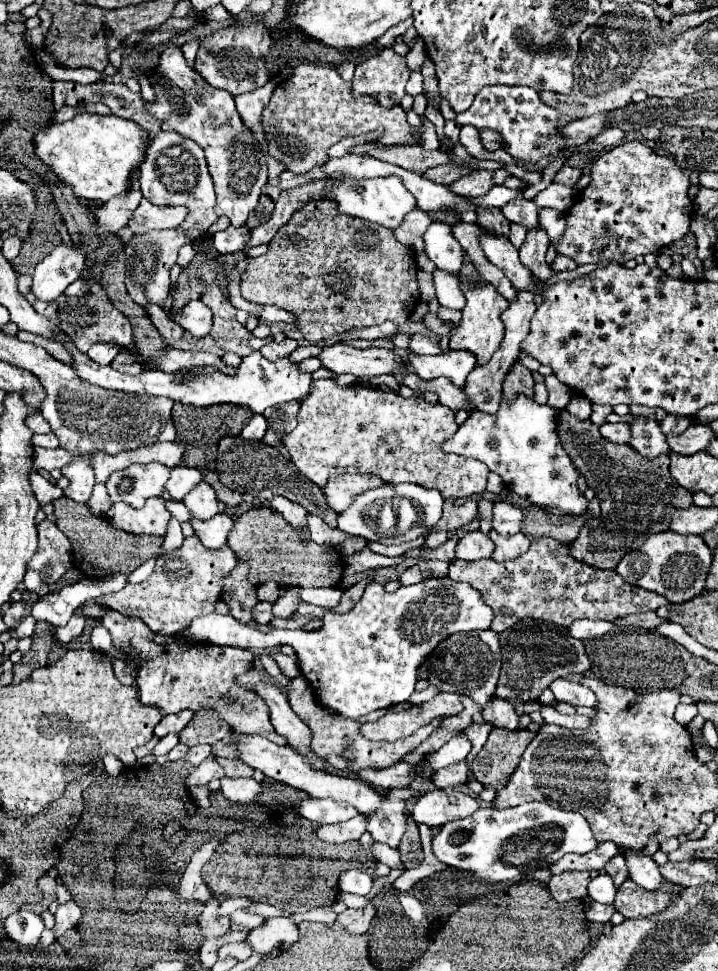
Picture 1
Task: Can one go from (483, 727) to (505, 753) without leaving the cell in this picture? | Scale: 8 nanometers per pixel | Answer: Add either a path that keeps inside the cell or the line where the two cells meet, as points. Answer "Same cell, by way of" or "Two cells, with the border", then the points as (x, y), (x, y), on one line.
Two cells, with the border (475, 779), (472, 770), (473, 761), (476, 759), (477, 753), (480, 753), (480, 750), (482, 750), (484, 744), (486, 744), (488, 736), (491, 732)

